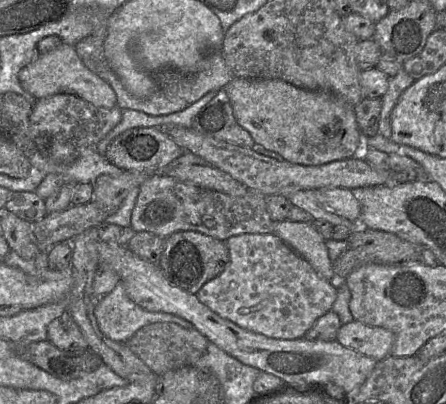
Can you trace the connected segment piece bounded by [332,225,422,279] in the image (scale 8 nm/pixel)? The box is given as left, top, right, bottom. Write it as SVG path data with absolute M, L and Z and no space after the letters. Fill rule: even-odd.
M363 228L347 239L347 247L333 263L337 277L345 279L351 272L366 264L406 265L419 263L422 247L389 232Z

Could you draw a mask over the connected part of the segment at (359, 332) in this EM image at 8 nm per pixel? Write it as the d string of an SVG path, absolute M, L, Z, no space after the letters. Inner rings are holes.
M353 320L340 327L336 340L341 345L379 362L391 355L395 335L385 328Z

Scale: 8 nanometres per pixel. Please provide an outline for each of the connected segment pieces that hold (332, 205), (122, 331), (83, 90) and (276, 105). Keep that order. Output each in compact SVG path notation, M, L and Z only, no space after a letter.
M319 188L313 190L316 198L331 211L350 221L359 221L361 204L352 190L346 188Z
M120 281L109 294L97 301L94 315L100 331L119 343L126 343L140 328L157 322L172 322L186 329L195 328L177 315L143 309L128 297Z
M61 43L54 50L37 56L18 73L22 88L36 99L59 93L74 94L97 107L111 109L117 97L112 87L88 69L77 55L74 46Z
M232 78L224 89L230 99L237 123L250 133L256 144L280 154L288 162L318 166L351 159L354 158L355 152L363 143L354 107L330 92L306 90L278 79L245 78Z

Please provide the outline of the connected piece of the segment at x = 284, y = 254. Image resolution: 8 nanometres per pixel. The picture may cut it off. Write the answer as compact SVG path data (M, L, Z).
M242 234L232 236L225 242L230 254L227 267L195 294L201 303L220 317L270 338L295 340L302 338L319 317L332 310L337 288L318 275L302 256L275 234Z

